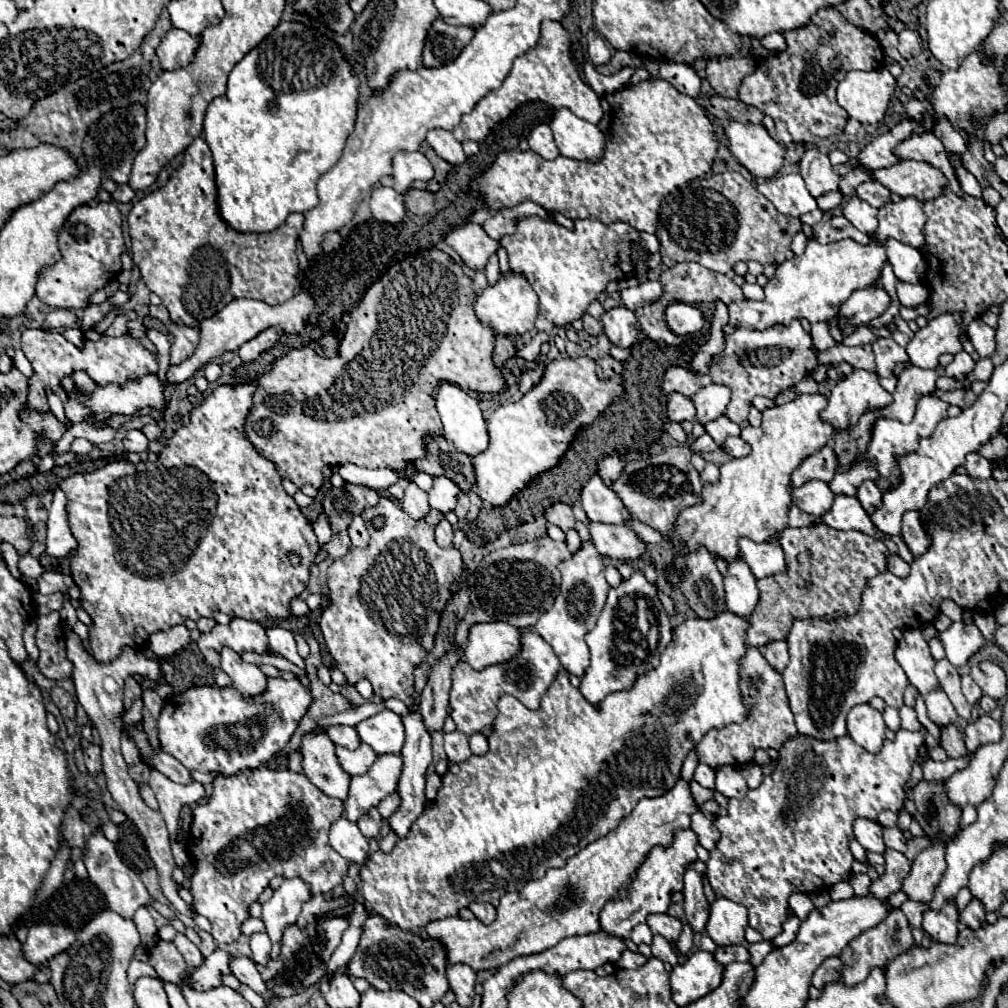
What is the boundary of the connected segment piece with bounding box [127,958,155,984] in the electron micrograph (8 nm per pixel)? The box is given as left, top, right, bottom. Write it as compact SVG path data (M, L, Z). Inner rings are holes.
M133 958L131 964L129 964L129 970L127 970L127 976L129 976L129 982L135 984L141 976L155 976L155 970L147 962Z

